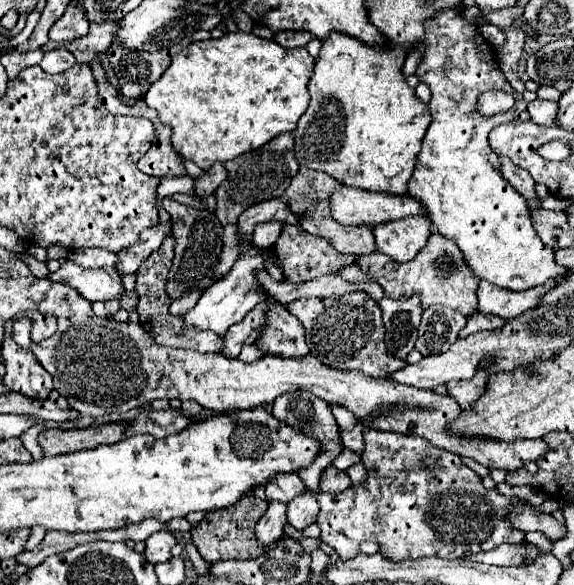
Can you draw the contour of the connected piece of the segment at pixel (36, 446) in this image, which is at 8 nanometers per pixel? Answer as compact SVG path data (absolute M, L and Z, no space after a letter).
M31 428L31 430L27 430L27 432L23 432L21 434L21 442L23 442L23 446L33 454L33 460L41 460L45 454L43 454L43 448L41 448L41 444L39 444L39 428Z

